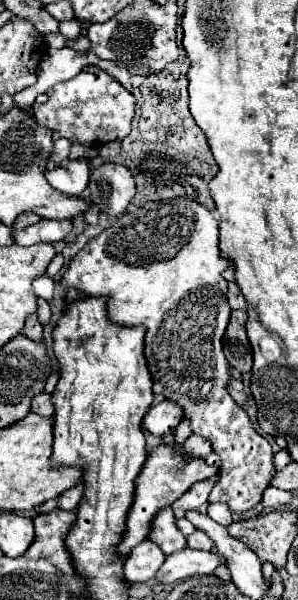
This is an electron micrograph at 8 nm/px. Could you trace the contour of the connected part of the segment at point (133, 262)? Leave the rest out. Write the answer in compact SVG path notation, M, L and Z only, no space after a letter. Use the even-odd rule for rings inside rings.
M181 197L169 201L151 201L137 211L117 217L111 227L89 239L89 243L69 261L69 267L59 281L67 291L65 301L73 301L77 297L109 297L109 321L121 327L145 327L143 353L151 371L153 393L163 395L169 401L177 401L183 407L185 417L191 421L191 429L203 437L209 437L213 451L221 457L221 479L213 487L209 503L225 503L231 511L243 513L261 503L263 491L267 489L275 467L269 441L251 427L247 413L225 389L231 375L221 339L225 335L225 323L229 323L231 309L227 303L227 281L221 277L221 271L229 267L229 259L221 257L217 237L219 221L215 219L213 211L197 201Z

